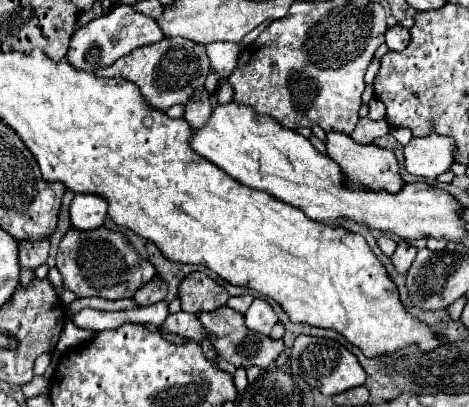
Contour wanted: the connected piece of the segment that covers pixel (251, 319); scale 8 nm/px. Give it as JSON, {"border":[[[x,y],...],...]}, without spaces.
{"border":[[[261,298],[253,300],[253,304],[245,312],[245,326],[249,330],[253,330],[253,332],[269,334],[275,324],[277,324],[277,316],[275,316],[273,308],[265,300],[261,300]]]}

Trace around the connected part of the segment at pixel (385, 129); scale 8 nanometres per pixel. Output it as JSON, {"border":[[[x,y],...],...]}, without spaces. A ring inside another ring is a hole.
{"border":[[[361,118],[357,128],[353,130],[351,138],[355,142],[361,142],[361,144],[369,144],[373,142],[375,138],[381,138],[381,136],[387,136],[391,132],[387,120],[371,120],[371,118]]]}

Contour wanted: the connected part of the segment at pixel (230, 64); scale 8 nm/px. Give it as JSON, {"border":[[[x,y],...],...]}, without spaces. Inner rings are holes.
{"border":[[[211,42],[205,48],[207,48],[207,54],[211,56],[211,70],[219,78],[217,84],[221,84],[233,72],[237,56],[241,52],[241,46],[231,44],[231,42]]]}

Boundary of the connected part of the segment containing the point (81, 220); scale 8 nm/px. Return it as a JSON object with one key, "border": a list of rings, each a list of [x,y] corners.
{"border":[[[75,194],[69,208],[71,224],[77,230],[95,230],[107,216],[107,200],[99,194]]]}

